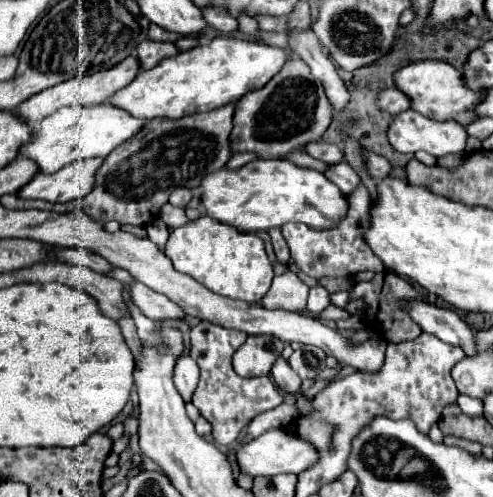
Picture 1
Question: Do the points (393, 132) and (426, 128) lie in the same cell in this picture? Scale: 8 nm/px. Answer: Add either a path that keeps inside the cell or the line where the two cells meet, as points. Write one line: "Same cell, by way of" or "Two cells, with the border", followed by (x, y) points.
Same cell, by way of (395, 128), (416, 136)

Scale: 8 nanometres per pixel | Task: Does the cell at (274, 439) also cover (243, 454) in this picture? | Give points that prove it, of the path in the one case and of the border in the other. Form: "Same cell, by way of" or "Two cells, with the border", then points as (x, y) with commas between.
Same cell, by way of (248, 458)

